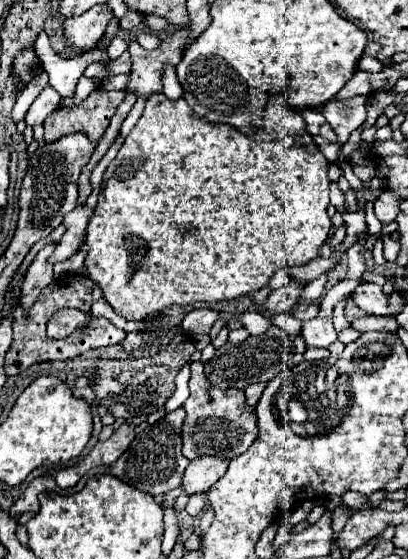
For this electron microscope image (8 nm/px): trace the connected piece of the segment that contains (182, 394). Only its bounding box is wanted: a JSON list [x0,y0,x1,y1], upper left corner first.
[166,363,190,411]

